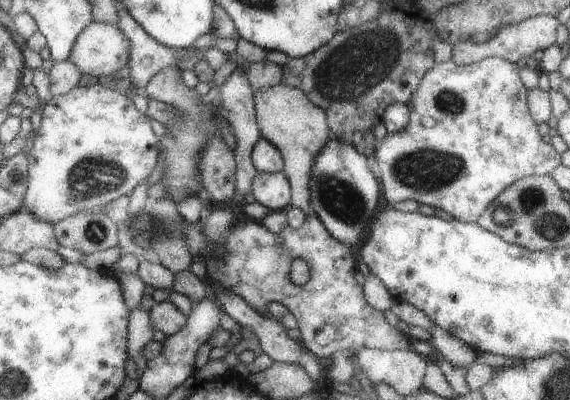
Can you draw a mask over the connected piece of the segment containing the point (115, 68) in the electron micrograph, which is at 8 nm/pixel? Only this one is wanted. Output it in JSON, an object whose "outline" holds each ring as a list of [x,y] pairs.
{"outline":[[[94,21],[80,38],[70,60],[85,76],[102,78],[123,72],[133,53],[130,36],[117,24]]]}

